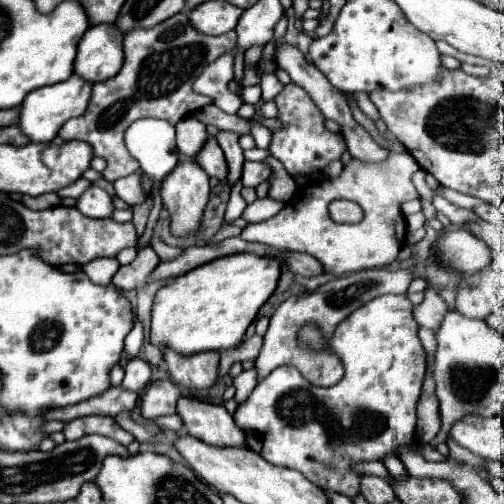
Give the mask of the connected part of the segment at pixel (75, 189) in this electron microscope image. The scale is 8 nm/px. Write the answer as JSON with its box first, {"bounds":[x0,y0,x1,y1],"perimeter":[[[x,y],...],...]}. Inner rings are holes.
{"bounds":[58,177,92,199],"perimeter":[[[80,177],[76,183],[72,183],[70,187],[64,187],[64,189],[60,189],[58,191],[58,195],[60,197],[72,197],[72,199],[76,199],[76,197],[80,197],[88,187],[90,187],[92,183],[90,181],[86,181],[84,177]]]}

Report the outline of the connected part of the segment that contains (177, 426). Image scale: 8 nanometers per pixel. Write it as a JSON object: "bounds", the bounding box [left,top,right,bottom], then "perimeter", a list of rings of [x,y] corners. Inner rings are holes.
{"bounds":[154,415,186,433],"perimeter":[[[170,415],[170,417],[162,417],[162,419],[156,419],[154,421],[158,427],[162,429],[172,429],[172,431],[178,431],[178,433],[186,433],[186,427],[180,419],[180,415]]]}

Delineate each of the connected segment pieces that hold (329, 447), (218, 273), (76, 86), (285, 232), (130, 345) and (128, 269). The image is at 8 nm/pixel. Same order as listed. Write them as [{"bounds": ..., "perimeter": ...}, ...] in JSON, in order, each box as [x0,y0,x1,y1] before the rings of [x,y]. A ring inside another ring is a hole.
[{"bounds":[234,295,426,499],"perimeter":[[[382,295],[338,323],[330,339],[322,337],[314,325],[302,325],[298,341],[302,341],[306,349],[334,351],[344,365],[344,377],[334,387],[314,387],[304,379],[302,389],[302,375],[298,369],[274,369],[256,385],[248,401],[236,409],[234,421],[240,429],[258,431],[262,437],[262,457],[266,461],[296,469],[314,485],[354,499],[360,495],[362,479],[362,473],[354,471],[356,463],[382,461],[386,455],[398,455],[402,447],[412,447],[416,443],[416,403],[420,399],[422,379],[426,373],[426,351],[418,339],[418,325],[412,319],[412,303],[406,295]]]},{"bounds":[150,253,280,355],"perimeter":[[[250,253],[214,259],[160,287],[152,305],[150,343],[160,349],[174,349],[182,355],[220,351],[236,347],[254,321],[258,309],[276,289],[280,261]]]},{"bounds":[18,75,92,143],"perimeter":[[[72,75],[62,83],[30,91],[20,105],[20,121],[18,121],[20,131],[30,139],[30,143],[50,143],[56,137],[58,129],[64,125],[64,121],[80,117],[84,113],[90,99],[90,91],[92,83],[80,79],[78,75]]]},{"bounds":[242,153,418,275],"perimeter":[[[392,153],[380,163],[366,163],[350,159],[342,173],[334,179],[312,179],[298,187],[294,199],[280,209],[274,217],[262,223],[250,223],[242,229],[244,241],[258,241],[274,249],[290,249],[316,257],[324,273],[344,275],[362,269],[384,267],[398,257],[398,251],[406,237],[406,221],[402,215],[402,203],[416,199],[416,187],[412,175],[418,171],[418,163],[410,153]],[[332,199],[352,199],[364,209],[364,219],[354,225],[334,223],[328,217],[328,205]]]},{"bounds":[124,321,144,359],"perimeter":[[[136,321],[134,329],[128,333],[126,345],[124,345],[124,351],[128,353],[130,359],[134,359],[138,355],[142,343],[144,343],[144,325],[142,325],[142,321]]]},{"bounds":[112,245,160,291],"perimeter":[[[150,245],[142,247],[142,249],[138,249],[138,255],[130,265],[124,265],[116,271],[116,275],[112,277],[112,283],[124,291],[142,287],[158,263],[160,263],[160,259],[154,253],[154,249]]]}]

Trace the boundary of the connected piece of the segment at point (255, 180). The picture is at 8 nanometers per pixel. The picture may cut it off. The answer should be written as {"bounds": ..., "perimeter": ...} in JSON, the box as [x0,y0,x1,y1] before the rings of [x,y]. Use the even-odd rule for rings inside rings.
{"bounds":[242,161,272,187],"perimeter":[[[246,161],[242,169],[242,183],[246,187],[256,187],[270,177],[272,169],[264,161]]]}

